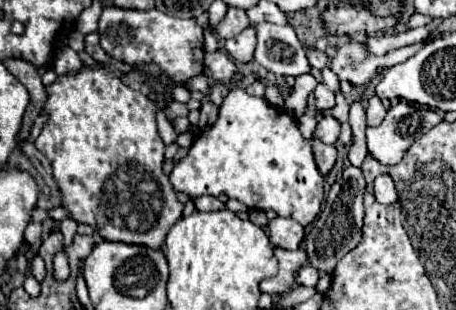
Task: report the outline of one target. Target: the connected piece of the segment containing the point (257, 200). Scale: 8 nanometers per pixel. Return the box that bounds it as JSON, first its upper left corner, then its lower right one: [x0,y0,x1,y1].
[169,88,325,226]

